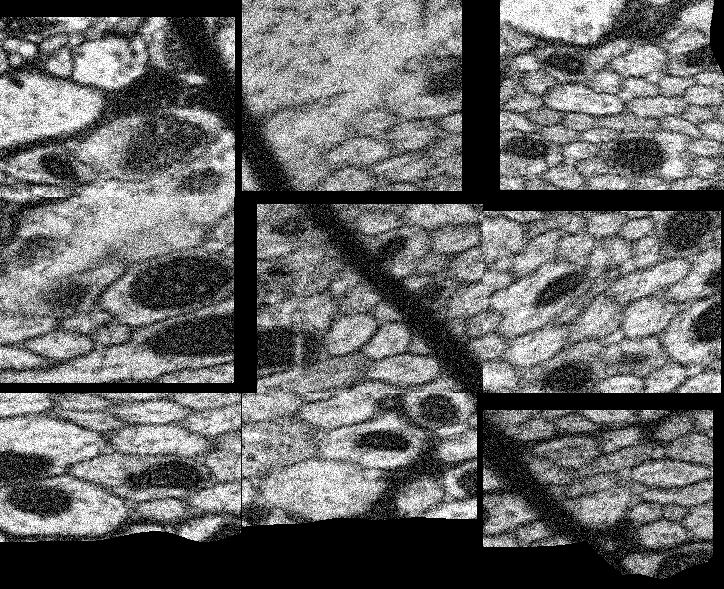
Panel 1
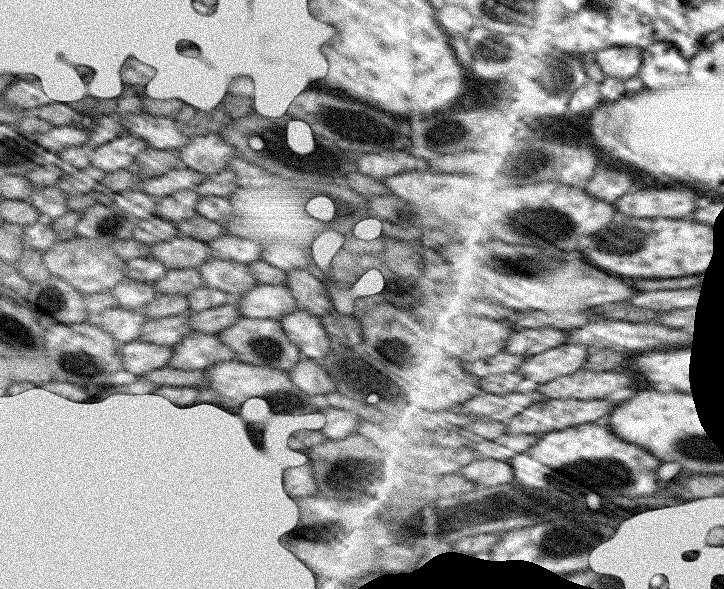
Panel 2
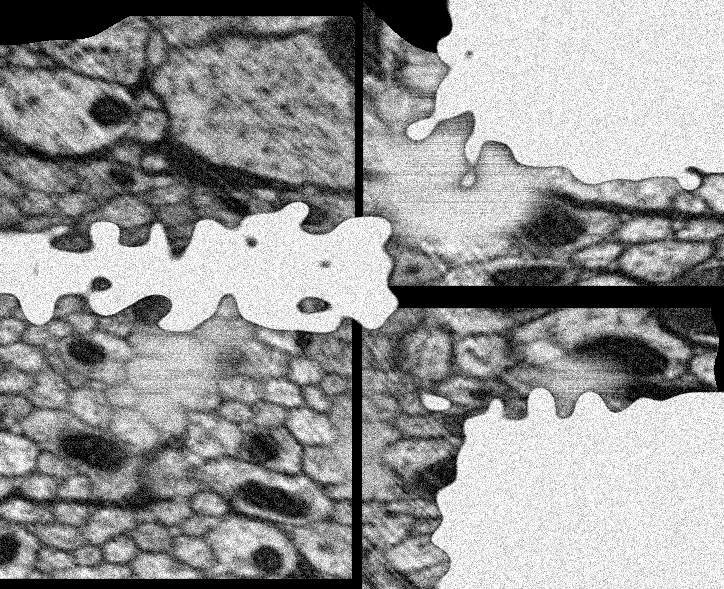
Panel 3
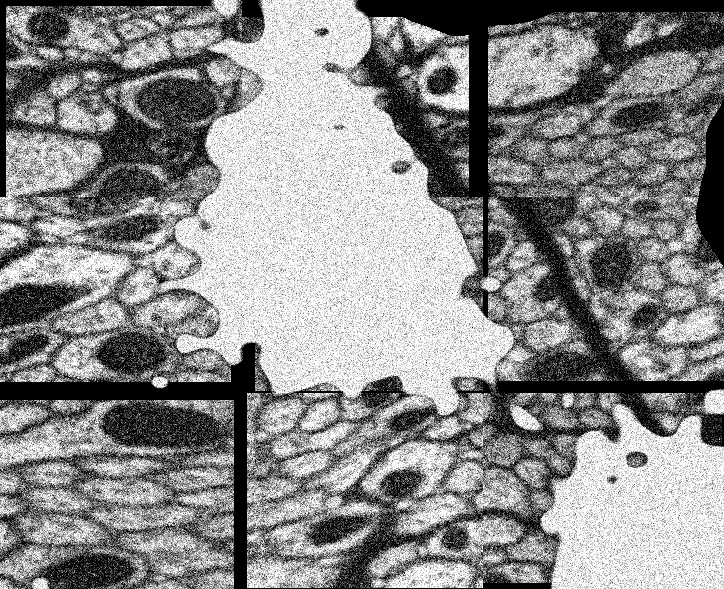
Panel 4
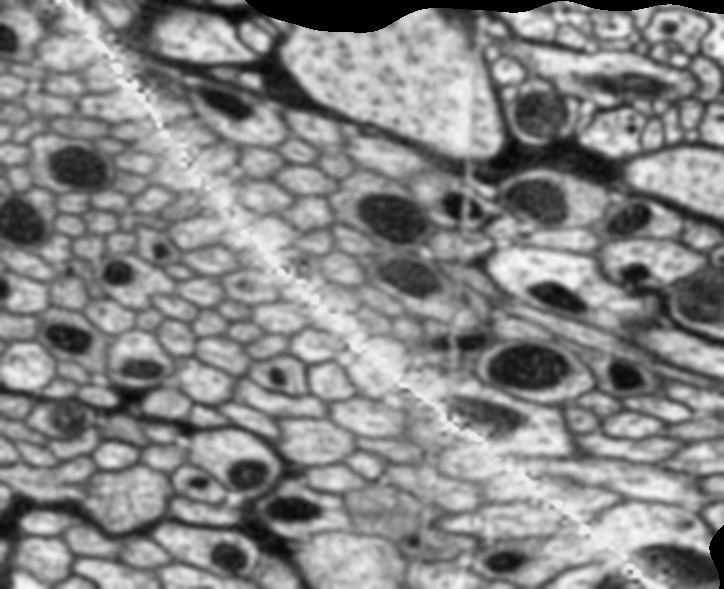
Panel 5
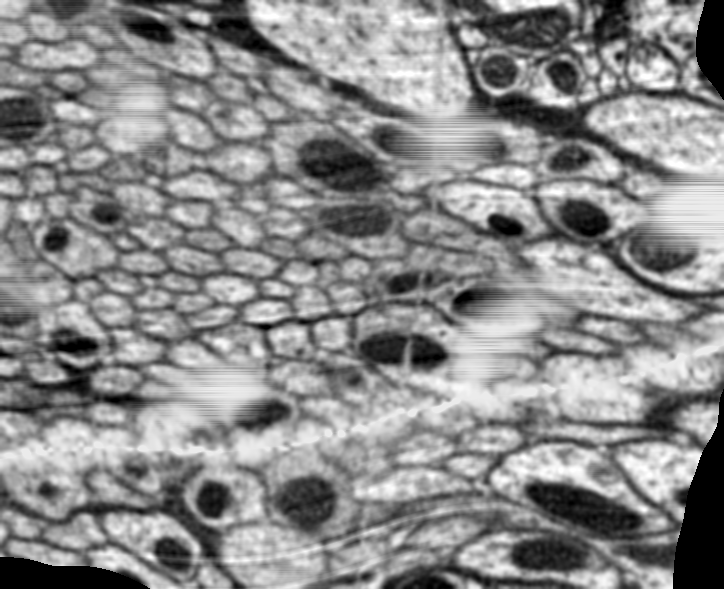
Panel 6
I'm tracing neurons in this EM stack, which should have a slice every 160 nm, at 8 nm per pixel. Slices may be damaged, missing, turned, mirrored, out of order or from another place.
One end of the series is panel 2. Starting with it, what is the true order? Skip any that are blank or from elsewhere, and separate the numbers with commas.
2, 6, 5, 1, 4, 3

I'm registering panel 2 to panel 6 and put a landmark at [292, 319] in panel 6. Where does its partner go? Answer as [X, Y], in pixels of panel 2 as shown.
[315, 315]

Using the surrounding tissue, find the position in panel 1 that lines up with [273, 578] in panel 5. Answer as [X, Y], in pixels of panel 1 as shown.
[431, 505]

